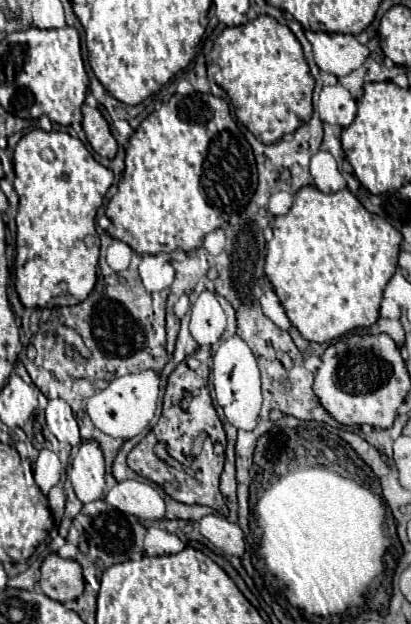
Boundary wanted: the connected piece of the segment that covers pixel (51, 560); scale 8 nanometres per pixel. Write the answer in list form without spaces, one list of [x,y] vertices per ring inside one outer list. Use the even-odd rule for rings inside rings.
[[[49,554],[43,560],[39,584],[45,596],[63,604],[79,598],[85,588],[81,566],[75,560],[65,560],[57,554]]]

